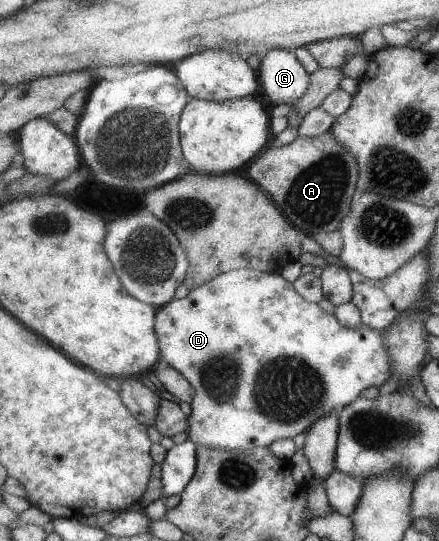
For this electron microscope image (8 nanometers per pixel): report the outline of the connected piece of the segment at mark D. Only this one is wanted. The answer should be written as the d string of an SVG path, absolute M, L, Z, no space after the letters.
M246 268L222 273L210 282L191 290L186 298L174 298L168 304L159 307L155 318L155 329L159 336L162 363L184 373L197 390L191 404L192 413L189 416L189 437L197 447L212 446L212 448L250 451L256 447L269 447L276 440L294 438L310 430L312 424L324 418L326 414L339 413L347 404L362 396L362 392L367 389L383 386L392 376L392 362L390 362L390 352L384 344L384 336L386 336L384 331L366 325L350 328L342 324L335 314L326 312L320 304L302 298L295 289L295 284L286 280L284 275L278 272L267 273Z

